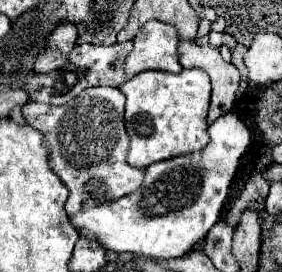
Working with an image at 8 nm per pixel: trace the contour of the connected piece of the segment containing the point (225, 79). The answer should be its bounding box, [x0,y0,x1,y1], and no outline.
[178,41,240,123]

